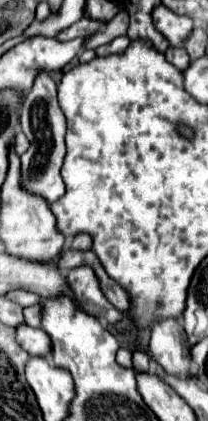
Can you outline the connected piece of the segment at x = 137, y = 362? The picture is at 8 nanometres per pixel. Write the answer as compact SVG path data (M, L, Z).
M135 351L133 353L133 369L137 373L149 373L151 371L151 363L149 363L149 357L141 351Z

